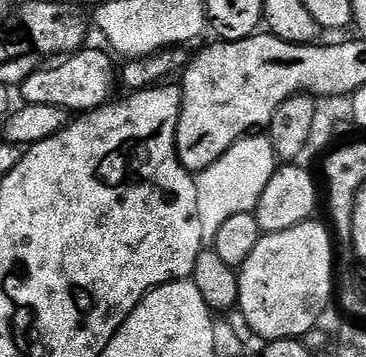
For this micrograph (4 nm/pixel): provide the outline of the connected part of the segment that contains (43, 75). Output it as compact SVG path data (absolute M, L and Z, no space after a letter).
M80 49L68 54L59 61L64 63L59 63L56 67L43 67L40 71L39 68L32 70L21 84L22 102L62 107L68 113L95 111L112 102L114 95L111 94L115 91L115 79L117 83L117 67L115 71L114 63L116 60L106 50L103 50L104 52L87 50Z

